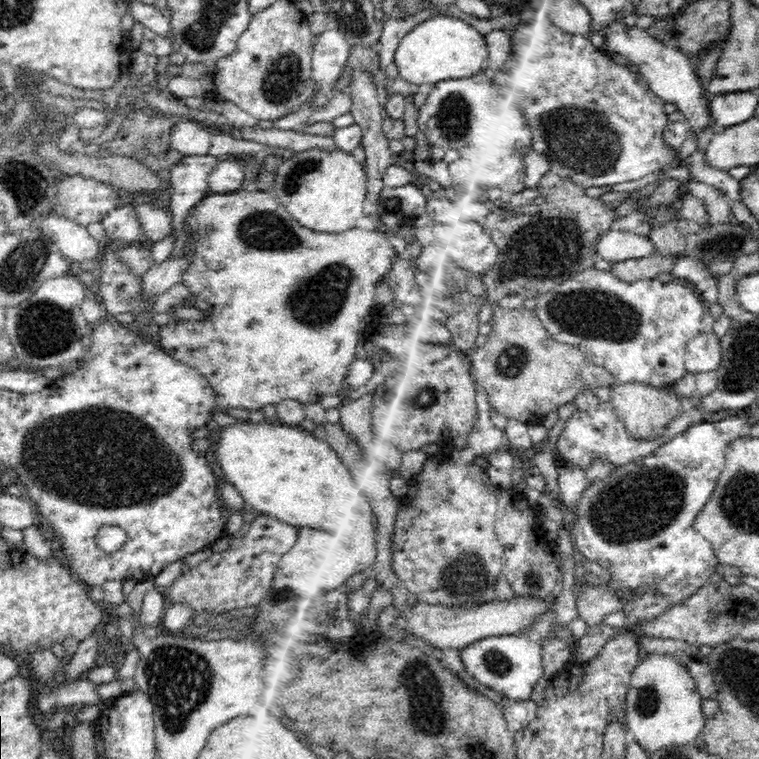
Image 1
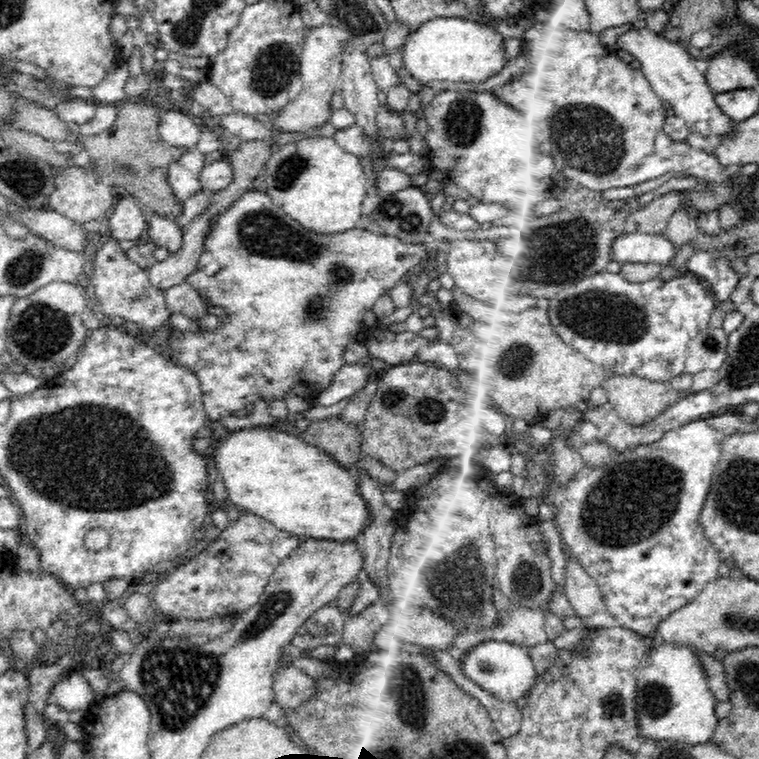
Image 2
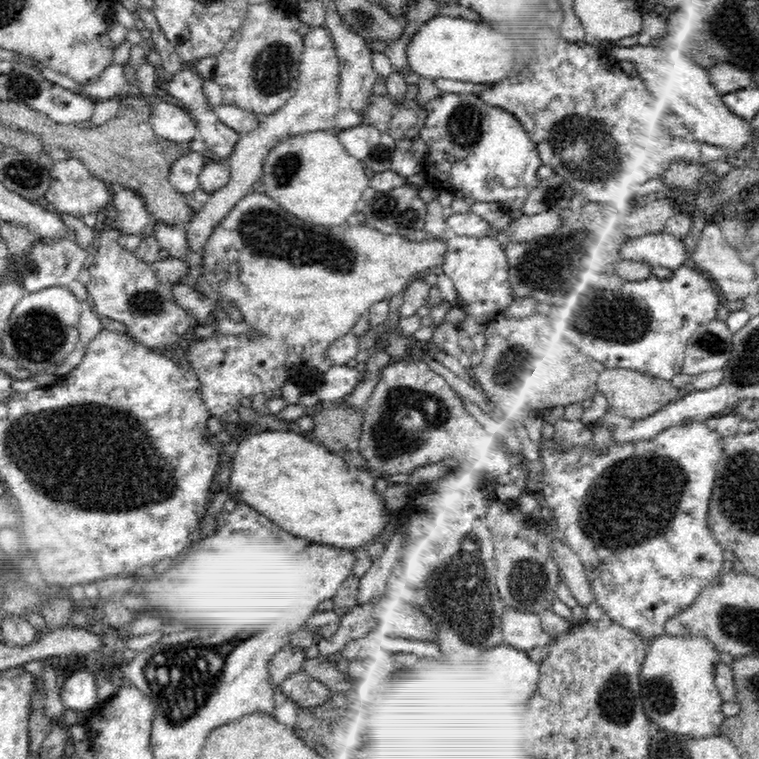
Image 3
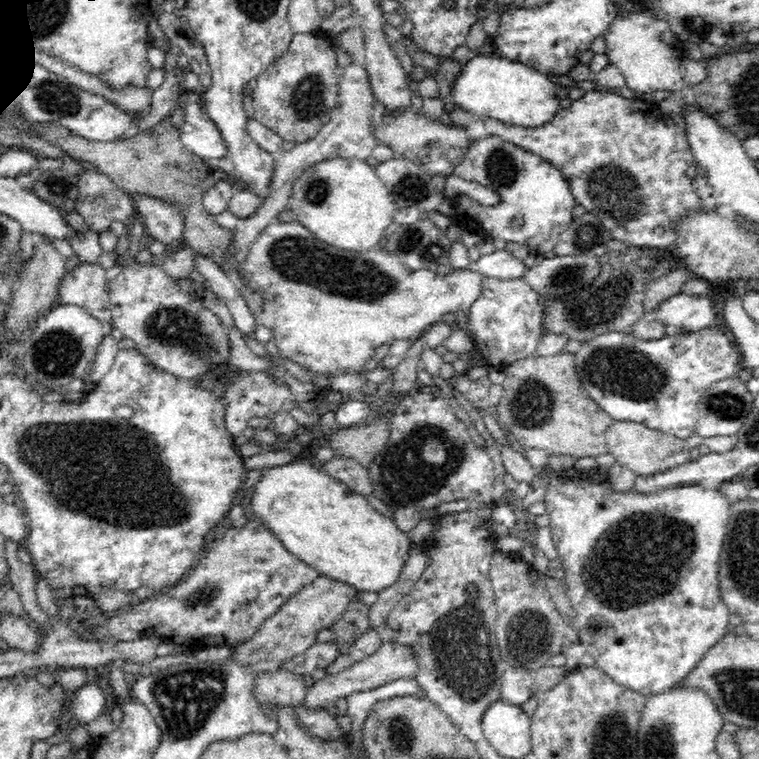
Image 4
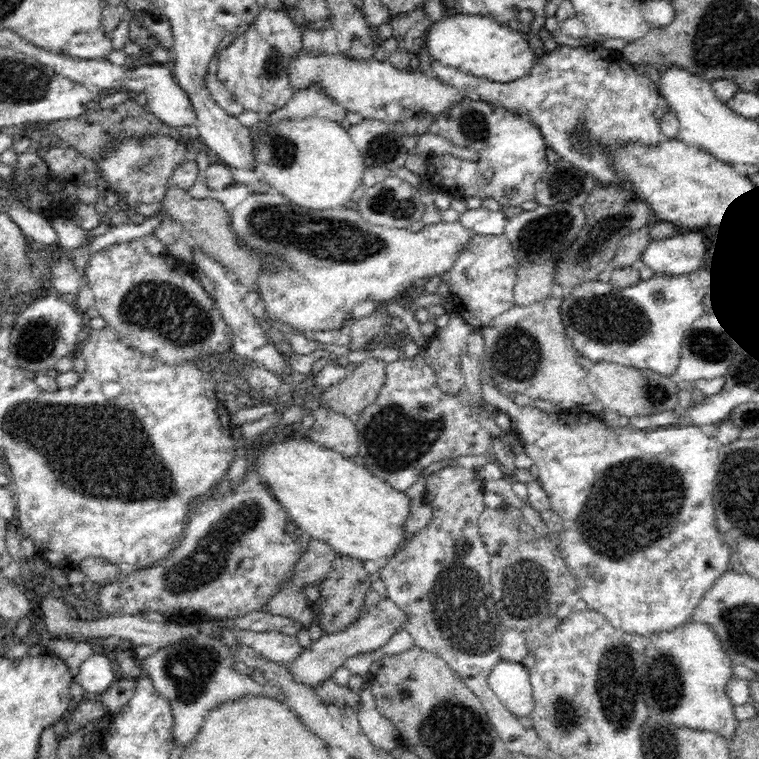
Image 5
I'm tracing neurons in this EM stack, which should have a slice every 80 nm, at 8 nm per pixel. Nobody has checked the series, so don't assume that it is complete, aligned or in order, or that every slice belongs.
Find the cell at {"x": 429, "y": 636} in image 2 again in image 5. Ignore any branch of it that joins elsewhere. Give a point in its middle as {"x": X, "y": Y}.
{"x": 315, "y": 664}

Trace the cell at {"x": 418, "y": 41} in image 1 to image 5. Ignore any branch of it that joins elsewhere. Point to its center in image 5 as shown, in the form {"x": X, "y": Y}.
{"x": 474, "y": 44}

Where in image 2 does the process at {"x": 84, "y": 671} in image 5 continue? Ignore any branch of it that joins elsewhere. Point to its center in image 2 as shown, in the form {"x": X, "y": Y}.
{"x": 73, "y": 694}

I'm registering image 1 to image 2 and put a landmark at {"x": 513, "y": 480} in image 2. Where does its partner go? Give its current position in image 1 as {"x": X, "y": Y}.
{"x": 513, "y": 479}

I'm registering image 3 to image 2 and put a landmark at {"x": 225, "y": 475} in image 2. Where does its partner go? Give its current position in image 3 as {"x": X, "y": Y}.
{"x": 225, "y": 474}

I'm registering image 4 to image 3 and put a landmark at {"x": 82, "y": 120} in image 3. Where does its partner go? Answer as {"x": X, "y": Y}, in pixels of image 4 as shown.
{"x": 116, "y": 137}

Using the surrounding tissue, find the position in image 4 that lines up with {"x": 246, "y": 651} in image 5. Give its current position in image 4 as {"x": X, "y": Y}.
{"x": 246, "y": 682}

